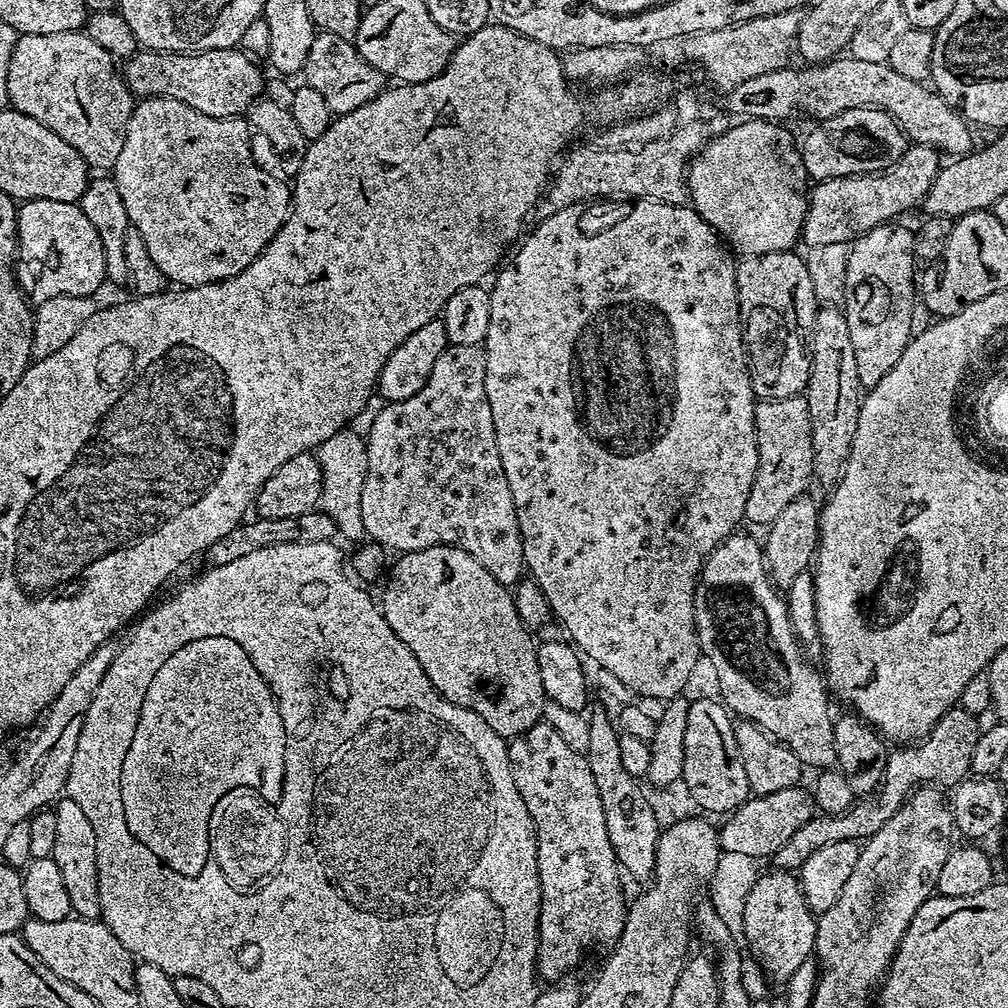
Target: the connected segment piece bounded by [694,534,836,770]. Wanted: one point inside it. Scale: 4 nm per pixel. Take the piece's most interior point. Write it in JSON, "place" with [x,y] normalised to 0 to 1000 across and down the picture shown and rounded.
{"place":[739,627]}

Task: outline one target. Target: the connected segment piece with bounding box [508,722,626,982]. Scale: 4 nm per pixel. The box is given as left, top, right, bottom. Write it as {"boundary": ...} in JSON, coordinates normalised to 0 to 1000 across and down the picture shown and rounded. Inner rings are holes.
{"boundary":[[[537,716],[504,734],[504,755],[506,756],[506,768],[510,772],[510,780],[514,780],[514,788],[518,788],[518,796],[522,796],[522,804],[526,808],[528,818],[532,824],[532,851],[534,853],[534,875],[536,876],[532,963],[539,971],[541,968],[546,972],[544,974],[556,974],[563,969],[560,968],[563,964],[567,964],[574,958],[575,948],[581,947],[590,937],[595,940],[602,941],[610,937],[611,932],[617,927],[621,892],[619,893],[619,881],[615,878],[616,859],[611,854],[609,839],[605,839],[605,827],[601,827],[601,808],[597,808],[597,792],[593,792],[593,780],[589,780],[589,768],[585,768],[583,751],[580,747],[565,744],[565,740],[562,740],[561,734],[555,730],[554,724],[550,724],[550,720]]]}

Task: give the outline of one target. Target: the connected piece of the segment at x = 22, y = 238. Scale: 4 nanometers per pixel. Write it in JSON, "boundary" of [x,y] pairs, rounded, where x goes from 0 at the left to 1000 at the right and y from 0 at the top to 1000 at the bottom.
{"boundary":[[[26,198],[19,203],[16,212],[16,237],[18,247],[23,253],[36,257],[43,264],[42,268],[50,276],[48,287],[56,294],[89,294],[94,295],[99,285],[104,285],[103,253],[101,236],[93,228],[93,220],[81,212],[78,201],[50,200],[49,198]]]}

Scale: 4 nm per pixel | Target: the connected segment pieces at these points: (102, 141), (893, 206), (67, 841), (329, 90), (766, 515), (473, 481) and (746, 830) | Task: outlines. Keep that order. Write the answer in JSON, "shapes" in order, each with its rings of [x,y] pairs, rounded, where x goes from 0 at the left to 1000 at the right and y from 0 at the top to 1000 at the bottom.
{"shapes":[[[[80,30],[77,32],[58,34],[30,34],[29,36],[17,35],[14,54],[10,54],[10,69],[6,73],[6,89],[8,90],[9,104],[15,110],[34,117],[34,121],[42,121],[42,125],[46,125],[46,129],[54,129],[54,133],[58,133],[58,137],[62,137],[62,141],[69,141],[69,145],[73,145],[73,149],[77,149],[77,153],[81,153],[81,157],[92,168],[114,168],[117,161],[117,153],[121,153],[121,141],[125,141],[125,125],[129,125],[129,113],[133,106],[133,96],[131,90],[127,88],[126,83],[123,81],[123,76],[120,68],[117,66],[116,61],[109,54],[105,54],[105,50],[101,50],[101,46],[96,46],[87,37],[86,31]]],[[[902,142],[895,157],[875,171],[813,180],[802,191],[797,241],[800,240],[802,246],[827,241],[844,243],[846,238],[871,223],[888,219],[892,210],[901,210],[916,199],[934,166],[935,155],[932,150],[918,143]]],[[[61,792],[54,799],[56,807],[56,821],[54,830],[54,843],[51,850],[58,855],[58,863],[65,878],[69,899],[72,906],[80,913],[99,913],[99,888],[97,887],[97,855],[95,854],[95,832],[93,819],[85,808],[81,808],[77,796]]],[[[326,32],[313,33],[300,75],[306,85],[319,93],[323,105],[333,115],[342,115],[347,109],[355,109],[355,105],[363,105],[363,101],[367,101],[383,86],[381,72],[367,65],[367,62],[355,54],[349,40],[340,40],[335,38],[335,34]]],[[[797,392],[776,395],[775,397],[755,397],[748,407],[748,427],[752,442],[752,466],[748,470],[748,482],[744,482],[744,494],[740,494],[738,516],[741,519],[761,522],[776,510],[779,502],[784,502],[788,494],[803,487],[802,479],[807,479],[806,451],[804,450],[804,411]]],[[[445,341],[438,351],[435,351],[435,359],[431,359],[425,378],[415,391],[403,395],[399,399],[382,400],[381,406],[369,417],[363,428],[363,478],[359,478],[359,522],[361,532],[368,539],[389,550],[400,550],[411,546],[423,546],[427,542],[445,540],[451,544],[462,546],[482,569],[490,569],[490,573],[498,580],[511,581],[521,570],[520,547],[518,532],[514,526],[514,516],[510,510],[510,494],[506,494],[506,482],[502,478],[502,470],[498,466],[498,454],[494,454],[494,438],[490,431],[490,415],[486,411],[486,399],[482,399],[482,351],[477,342],[454,343]]],[[[798,780],[772,784],[771,787],[760,790],[747,789],[719,813],[722,814],[718,818],[713,818],[715,842],[751,851],[769,850],[770,845],[776,843],[776,839],[780,839],[780,835],[796,819],[800,819],[800,815],[806,813],[810,805],[810,795],[806,793],[805,785]]]]}

